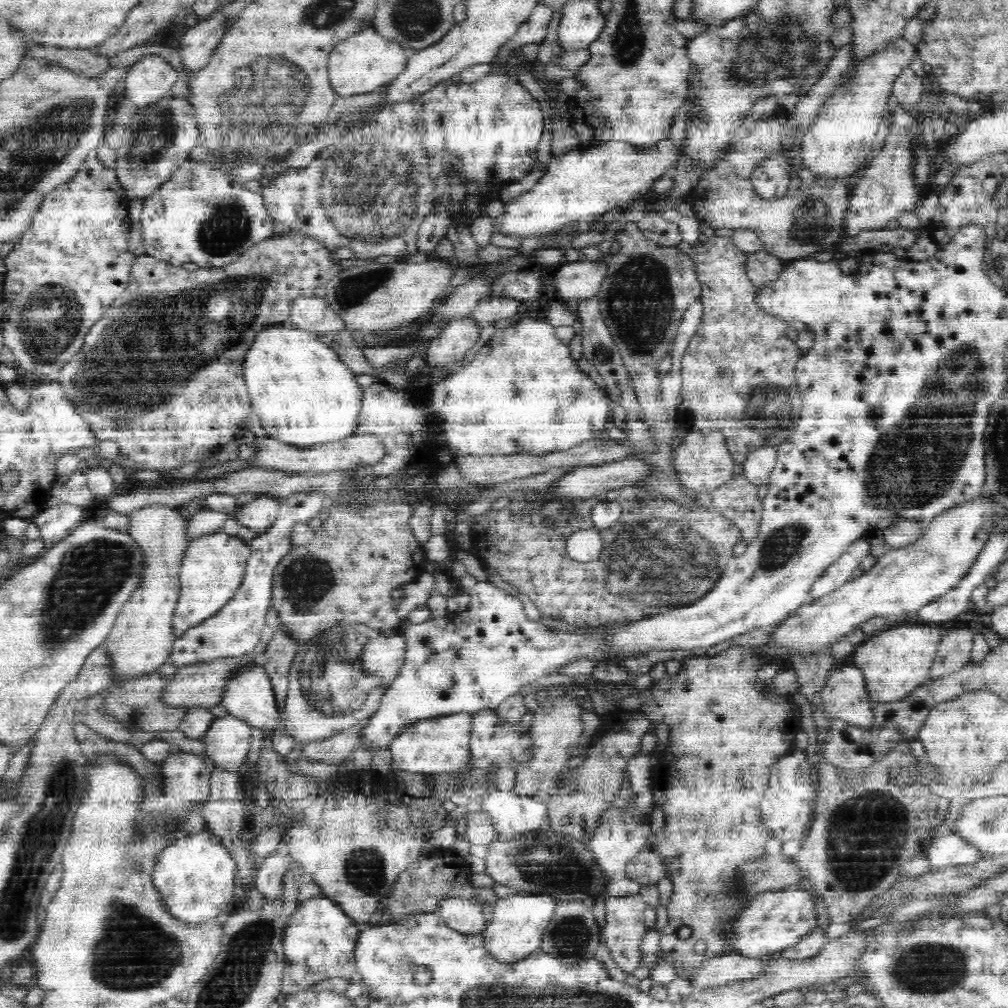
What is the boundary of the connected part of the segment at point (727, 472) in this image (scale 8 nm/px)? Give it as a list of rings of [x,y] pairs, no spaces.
[[[714,428],[710,432],[688,431],[678,439],[677,453],[673,461],[675,469],[679,473],[680,482],[688,489],[700,493],[710,493],[714,489],[721,488],[734,474],[736,464],[728,451],[726,436],[720,428]]]

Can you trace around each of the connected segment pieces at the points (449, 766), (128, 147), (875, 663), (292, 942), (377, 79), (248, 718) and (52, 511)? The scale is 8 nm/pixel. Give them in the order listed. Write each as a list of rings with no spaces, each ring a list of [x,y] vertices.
[[[457,712],[420,718],[410,725],[402,727],[390,740],[387,746],[391,754],[392,764],[400,770],[416,774],[457,773],[460,778],[472,770],[469,766],[468,752],[471,737],[471,726],[474,714]]]
[[[171,95],[155,101],[150,108],[137,108],[130,124],[124,128],[122,141],[115,147],[116,158],[111,168],[128,200],[148,198],[172,176],[179,163],[191,156],[200,137],[196,121],[189,102]]]
[[[904,624],[882,630],[872,638],[868,636],[862,646],[855,646],[854,664],[863,674],[868,700],[892,702],[910,694],[917,686],[928,681],[942,634],[943,632],[938,632],[932,626]]]
[[[324,896],[299,903],[283,934],[284,968],[282,991],[285,995],[300,993],[324,982],[340,977],[350,979],[357,972],[354,942],[361,933],[352,920]]]
[[[373,27],[362,29],[358,34],[336,44],[328,58],[328,78],[336,96],[346,100],[374,92],[376,89],[392,84],[406,70],[407,62],[415,50],[404,47],[393,38],[380,34]]]
[[[253,652],[246,653],[243,658],[247,658],[247,661],[234,667],[225,678],[219,704],[226,708],[228,715],[244,720],[250,727],[262,729],[276,727],[277,730],[282,730],[284,726],[283,720],[278,718],[275,700],[273,700],[273,688],[265,668],[260,663],[261,658],[257,657]]]
[[[58,502],[31,520],[39,527],[40,537],[44,537],[52,544],[68,536],[74,527],[82,523],[83,515],[82,506],[70,502]]]

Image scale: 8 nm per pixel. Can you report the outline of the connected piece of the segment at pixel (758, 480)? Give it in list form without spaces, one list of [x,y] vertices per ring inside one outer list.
[[[770,447],[752,449],[744,458],[741,475],[754,487],[767,487],[769,475],[776,464],[776,449]]]

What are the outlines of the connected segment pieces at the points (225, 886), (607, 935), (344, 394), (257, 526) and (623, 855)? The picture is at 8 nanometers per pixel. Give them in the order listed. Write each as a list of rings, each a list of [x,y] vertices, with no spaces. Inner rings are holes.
[[[209,830],[181,836],[166,845],[155,856],[151,872],[153,888],[160,905],[174,921],[186,925],[223,919],[227,906],[239,896],[236,883],[237,868],[231,854]]]
[[[639,893],[626,896],[606,896],[604,908],[606,909],[606,925],[602,929],[602,941],[606,943],[610,956],[613,958],[618,968],[624,974],[633,975],[633,973],[642,966],[640,964],[640,942],[646,934],[644,912],[647,905],[644,904]]]
[[[287,324],[260,332],[246,354],[244,378],[253,412],[260,418],[267,438],[288,447],[313,450],[321,445],[330,445],[354,437],[361,426],[365,387],[358,382],[358,375],[350,365],[314,333],[296,330]]]
[[[258,498],[248,504],[244,504],[240,510],[231,514],[234,522],[249,528],[250,530],[261,531],[268,530],[280,512],[280,502],[278,498]]]
[[[637,793],[625,805],[606,807],[599,816],[598,826],[592,836],[592,852],[596,853],[598,864],[606,870],[606,874],[614,879],[624,874],[630,867],[633,858],[650,848],[648,839],[652,839],[652,814],[654,800],[650,793]]]

